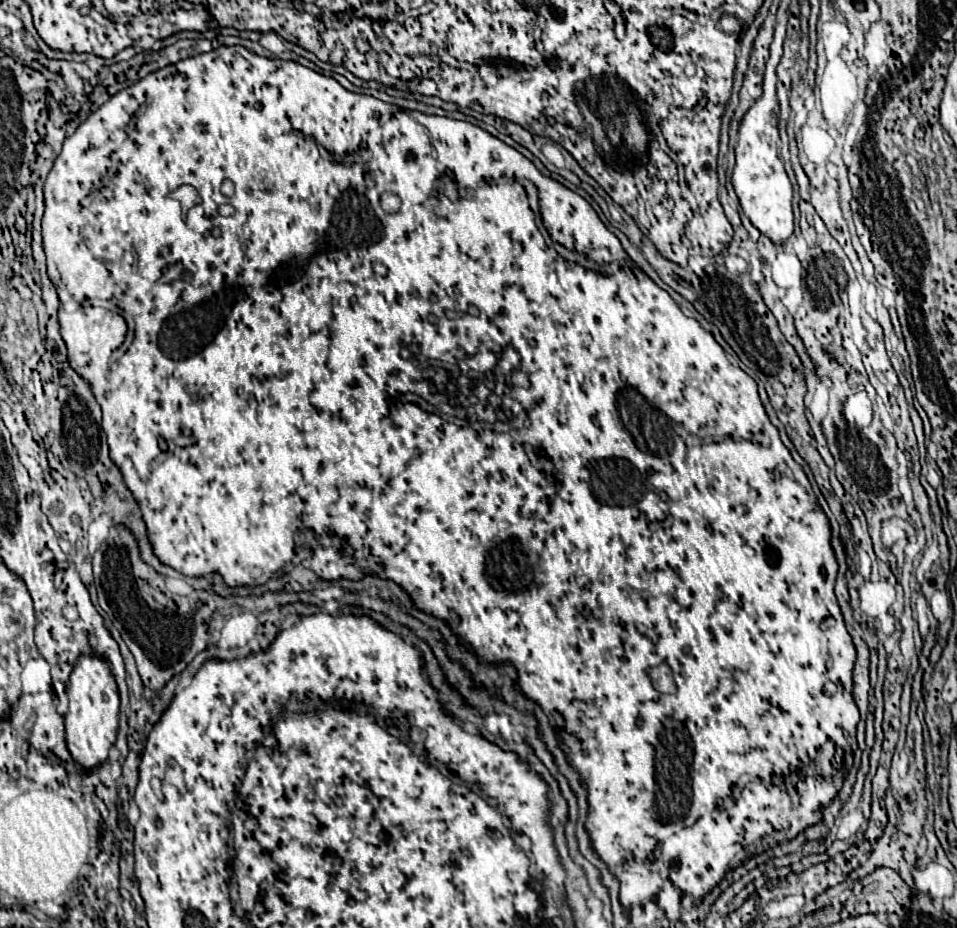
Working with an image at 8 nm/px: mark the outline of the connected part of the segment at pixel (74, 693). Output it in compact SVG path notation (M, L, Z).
M82 656L70 674L68 680L68 712L64 716L66 720L66 746L76 764L88 772L108 758L108 750L116 742L118 732L118 686L114 682L114 676L110 672L110 666L106 660L98 656Z

